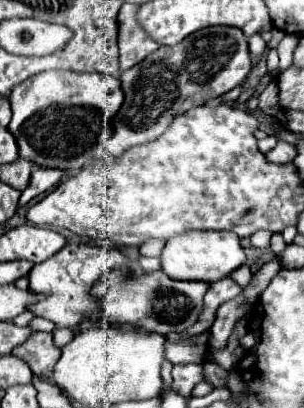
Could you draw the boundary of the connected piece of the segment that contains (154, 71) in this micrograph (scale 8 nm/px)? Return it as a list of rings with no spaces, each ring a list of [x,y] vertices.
[[[207,27],[201,29],[189,37],[185,37],[181,43],[173,47],[161,47],[155,53],[151,53],[145,61],[137,63],[129,71],[121,73],[121,87],[125,93],[125,103],[121,105],[117,117],[115,117],[115,133],[107,141],[107,157],[115,159],[123,155],[129,147],[141,145],[147,141],[153,141],[155,137],[163,135],[167,127],[173,123],[173,119],[193,107],[205,105],[209,99],[217,99],[225,95],[227,91],[241,85],[251,69],[251,55],[247,49],[247,39],[237,27]]]

